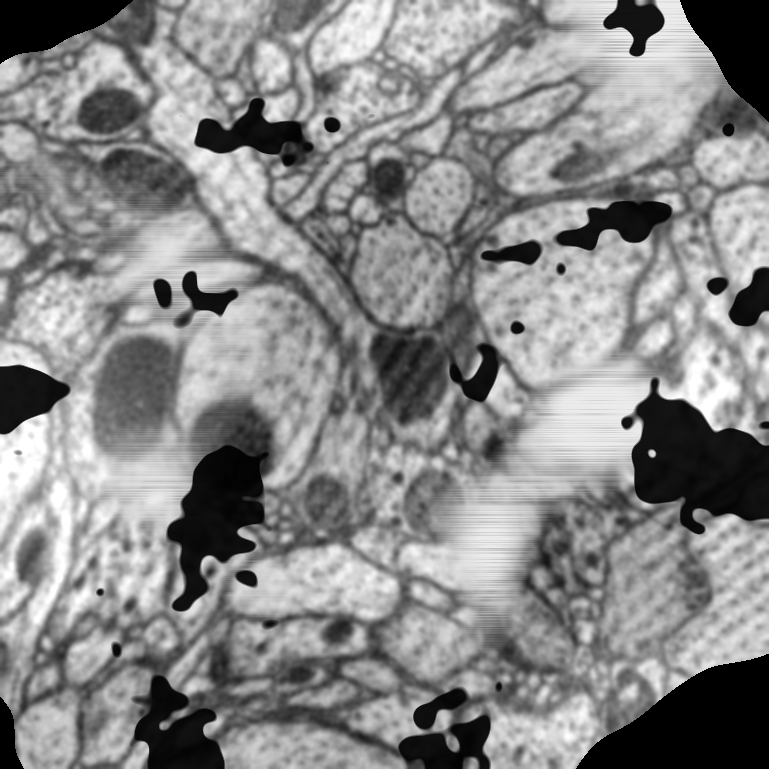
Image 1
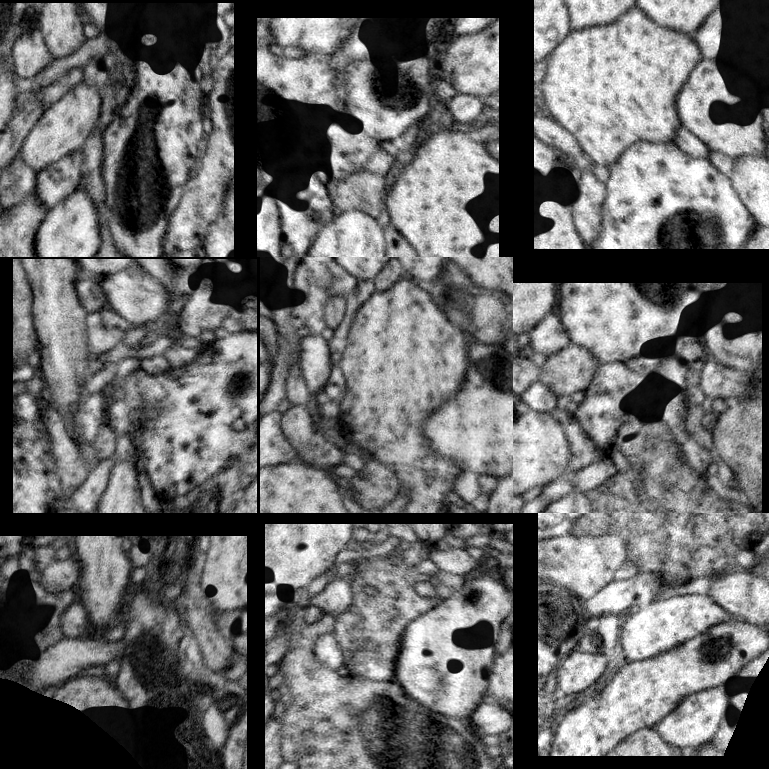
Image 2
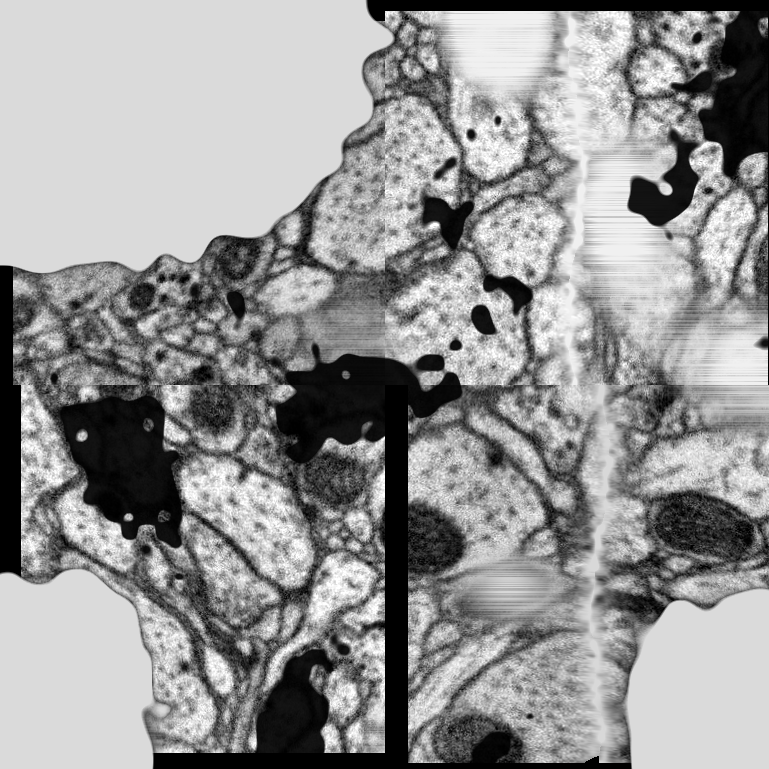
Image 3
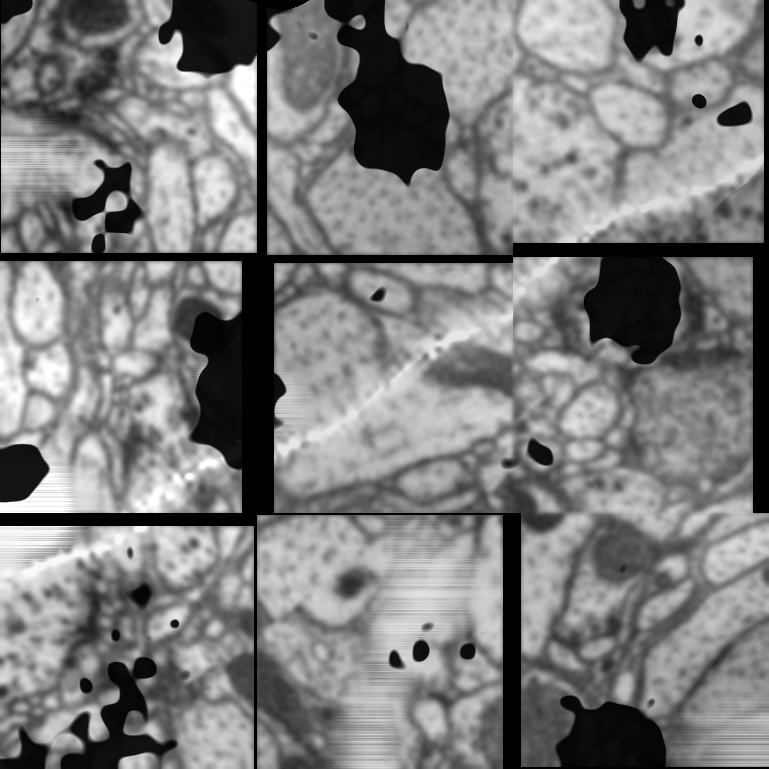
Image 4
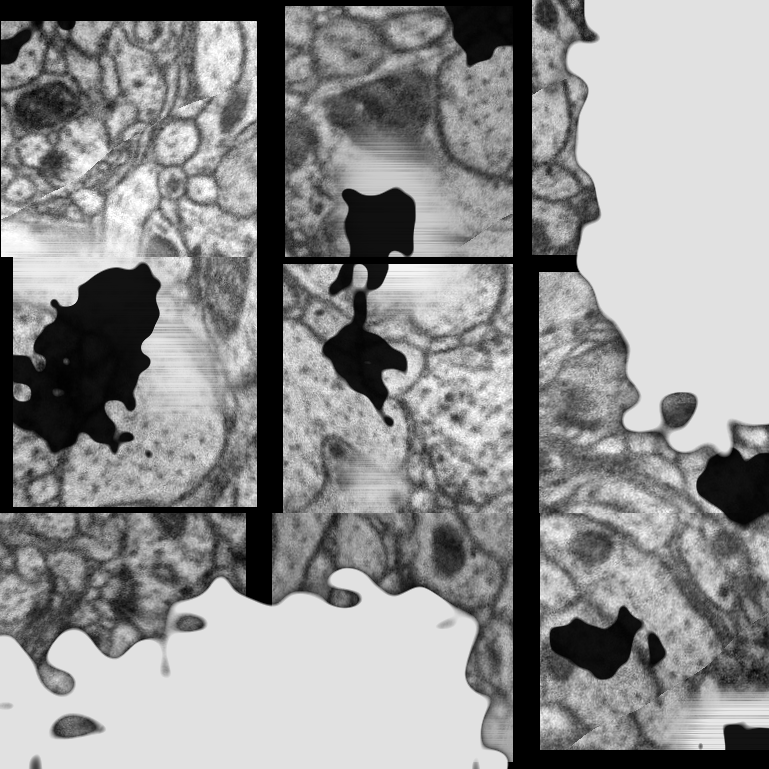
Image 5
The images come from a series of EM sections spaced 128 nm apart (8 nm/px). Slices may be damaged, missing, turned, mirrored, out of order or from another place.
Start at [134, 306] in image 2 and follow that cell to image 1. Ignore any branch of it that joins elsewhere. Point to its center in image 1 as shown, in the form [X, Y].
[272, 67]

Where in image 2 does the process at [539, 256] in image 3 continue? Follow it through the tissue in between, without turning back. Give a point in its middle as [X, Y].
[352, 254]

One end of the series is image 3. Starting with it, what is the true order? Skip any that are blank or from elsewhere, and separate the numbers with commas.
3, 1, 5, 4, 2

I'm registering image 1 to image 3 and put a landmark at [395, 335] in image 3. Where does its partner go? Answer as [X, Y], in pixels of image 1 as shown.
[417, 324]

